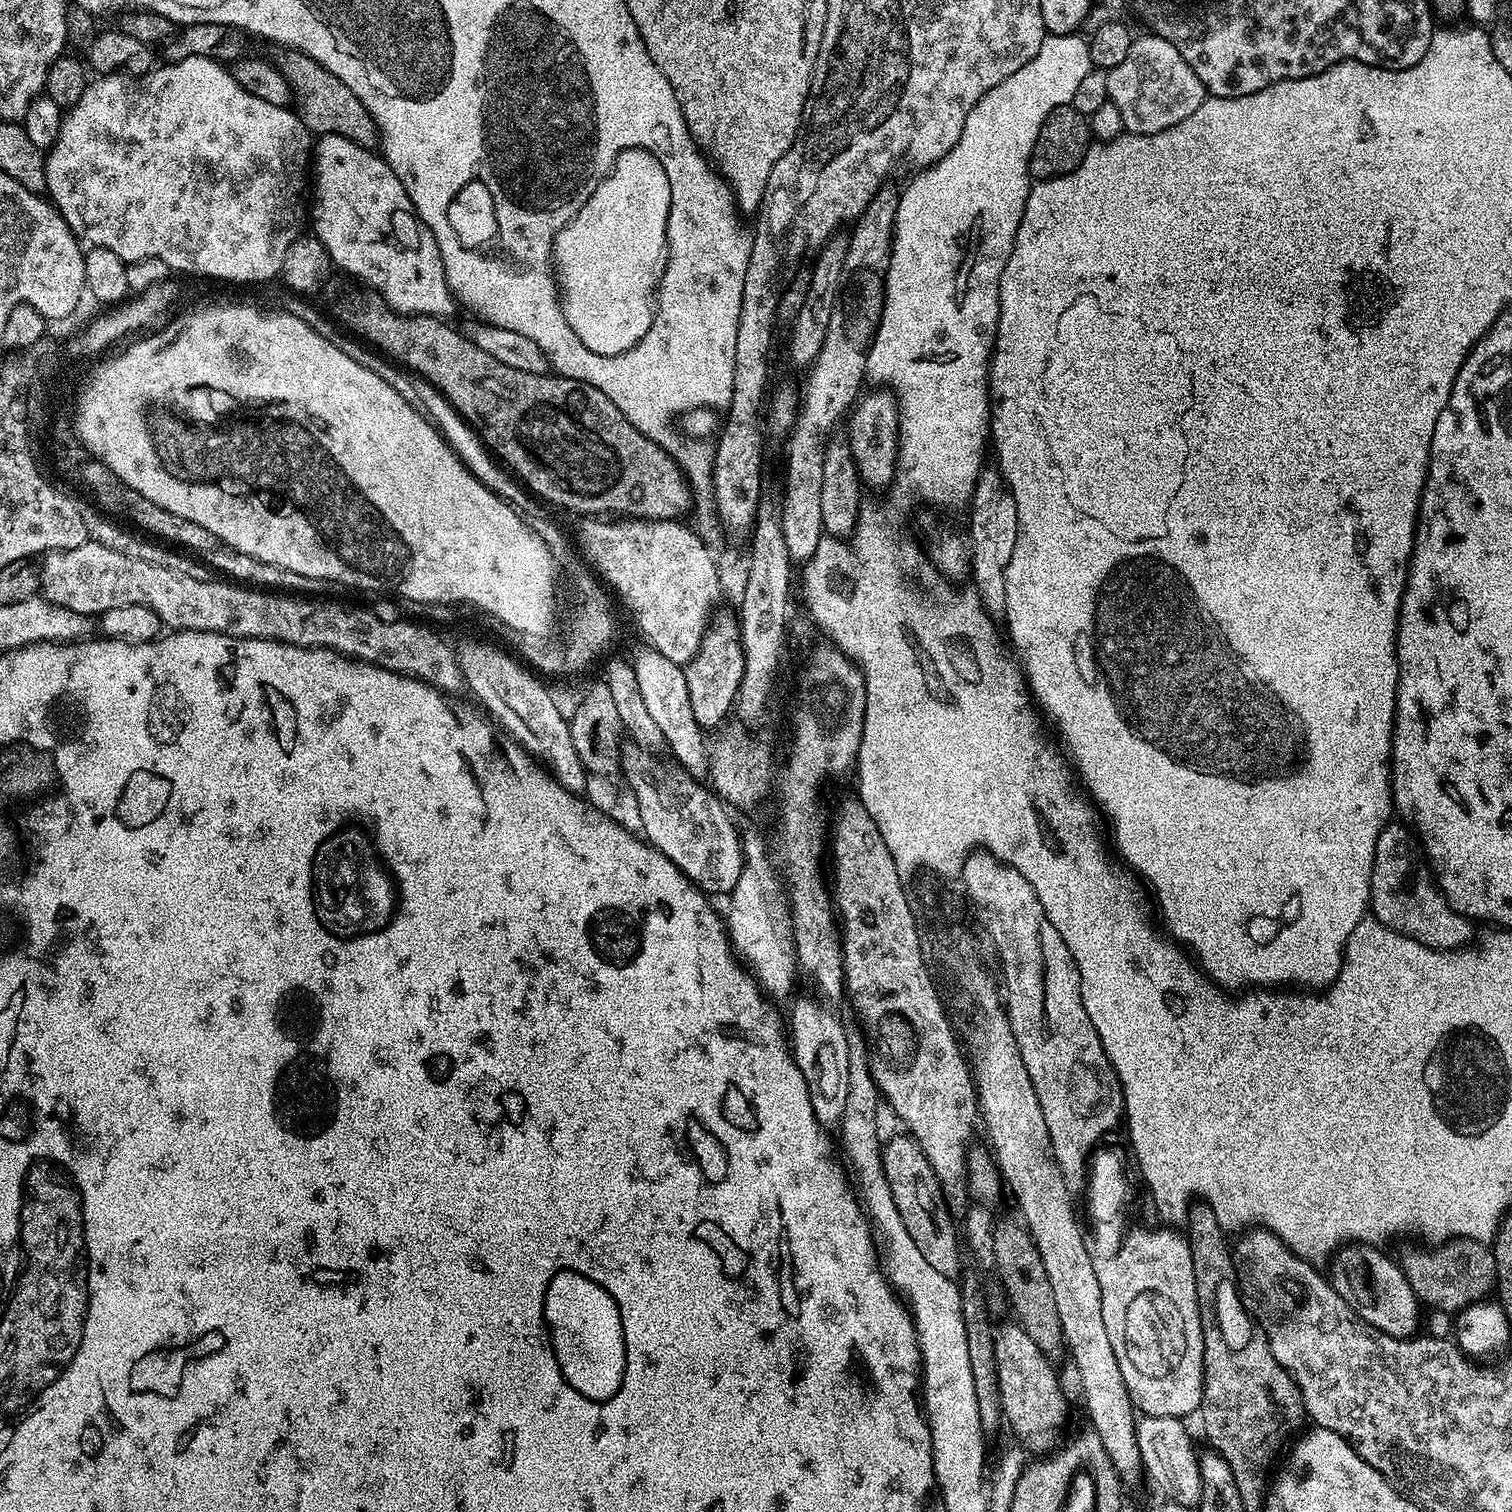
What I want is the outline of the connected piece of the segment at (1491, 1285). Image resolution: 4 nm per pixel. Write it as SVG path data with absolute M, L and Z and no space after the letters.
M1446 1240L1431 1250L1424 1248L1416 1248L1399 1257L1398 1263L1418 1300L1427 1307L1429 1304L1429 1309L1459 1314L1472 1304L1481 1303L1487 1297L1484 1295L1495 1289L1496 1263L1492 1249L1485 1241Z

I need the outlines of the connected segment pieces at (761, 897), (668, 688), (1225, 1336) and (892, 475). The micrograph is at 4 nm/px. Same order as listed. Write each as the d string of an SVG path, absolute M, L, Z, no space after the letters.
M760 856L760 860L752 860L752 864L745 863L730 893L732 901L728 904L728 916L726 912L728 939L737 957L747 965L757 984L769 997L790 995L798 973L790 904L786 899L785 885L777 869L775 872L773 868L772 856L767 860Z
M642 644L630 663L636 672L636 680L638 680L640 693L647 705L648 713L662 732L667 749L672 750L675 758L691 779L698 781L707 779L710 774L710 748L707 738L706 740L704 738L703 728L698 726L698 722L694 718L684 668L670 661L670 658L666 658L649 644Z
M1196 1202L1188 1209L1187 1224L1186 1239L1194 1264L1194 1282L1204 1339L1204 1397L1198 1409L1198 1416L1204 1419L1207 1447L1224 1458L1230 1466L1243 1505L1249 1510L1263 1509L1266 1504L1266 1489L1270 1484L1270 1473L1273 1471L1272 1463L1275 1462L1280 1447L1284 1443L1287 1445L1293 1439L1292 1432L1299 1433L1300 1423L1305 1423L1306 1413L1302 1394L1298 1390L1296 1379L1282 1367L1278 1358L1274 1358L1268 1339L1264 1337L1264 1331L1253 1320L1240 1300L1240 1289L1236 1269L1232 1266L1230 1244L1224 1241L1225 1229L1220 1223L1220 1218L1210 1210L1208 1204Z
M865 391L856 400L851 409L852 421L848 426L852 430L850 443L852 456L856 460L856 468L860 479L872 488L884 488L895 481L898 476L898 457L900 455L900 409L898 401L891 391Z

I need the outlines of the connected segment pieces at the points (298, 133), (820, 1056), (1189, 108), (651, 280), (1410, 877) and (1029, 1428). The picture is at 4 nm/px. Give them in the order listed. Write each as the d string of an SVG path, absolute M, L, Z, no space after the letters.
M195 56L161 65L161 68L160 65L153 67L145 76L101 75L96 81L93 79L78 102L63 113L58 138L47 149L44 158L47 195L51 203L56 205L77 240L93 248L105 247L124 260L126 265L142 258L162 258L173 273L187 274L192 278L229 280L232 284L260 284L275 276L277 279L282 273L286 250L302 235L300 227L306 224L306 185L310 180L313 133L309 132L291 107L273 106L262 98L254 98L254 94L242 87L232 77L231 71L218 60Z
M804 996L792 1008L790 1020L790 1047L798 1070L802 1070L810 1094L812 1112L821 1125L834 1126L841 1123L843 1107L846 1106L850 1058L847 1050L845 1025L828 1008L816 1000Z
M1137 35L1126 59L1119 66L1107 69L1108 99L1118 106L1125 133L1133 136L1149 136L1178 126L1178 122L1188 120L1206 98L1198 74L1190 70L1190 62L1186 62L1166 38L1147 35Z
M627 148L627 150L620 152L609 175L596 186L594 194L588 196L579 214L556 235L552 247L552 262L554 265L554 275L557 279L557 287L561 294L563 316L566 318L567 325L578 336L578 340L588 350L593 351L594 354L602 354L604 357L613 358L628 349L632 349L638 341L645 339L651 333L655 308L649 308L648 298L652 298L650 297L650 292L658 291L661 276L665 272L665 266L668 264L669 210L670 182L665 167L658 161L656 155L650 154L644 148Z
M1400 822L1385 824L1378 834L1372 867L1371 915L1390 930L1401 932L1430 950L1463 949L1472 936L1473 921L1454 911L1431 879L1423 880L1416 873L1416 856L1408 845L1407 836L1410 836L1409 829Z
M1011 1323L1001 1327L999 1325L994 1333L1003 1419L1025 1449L1036 1450L1040 1454L1054 1446L1052 1430L1058 1429L1065 1422L1068 1416L1068 1398L1057 1369L1054 1370L1051 1366L1051 1359L1038 1349L1019 1323Z

